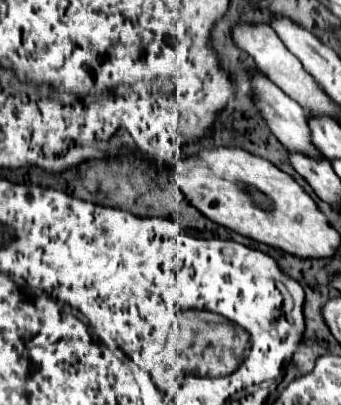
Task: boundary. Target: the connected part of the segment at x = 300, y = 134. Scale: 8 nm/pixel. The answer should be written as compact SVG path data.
M256 73L252 75L252 93L258 101L258 107L268 123L268 127L272 129L272 133L280 139L280 143L284 143L284 147L288 151L298 151L310 159L322 159L324 155L320 153L320 149L316 149L316 145L312 143L310 137L310 129L308 129L308 119L306 119L306 111L288 95L284 95L284 91L280 91L268 77Z

